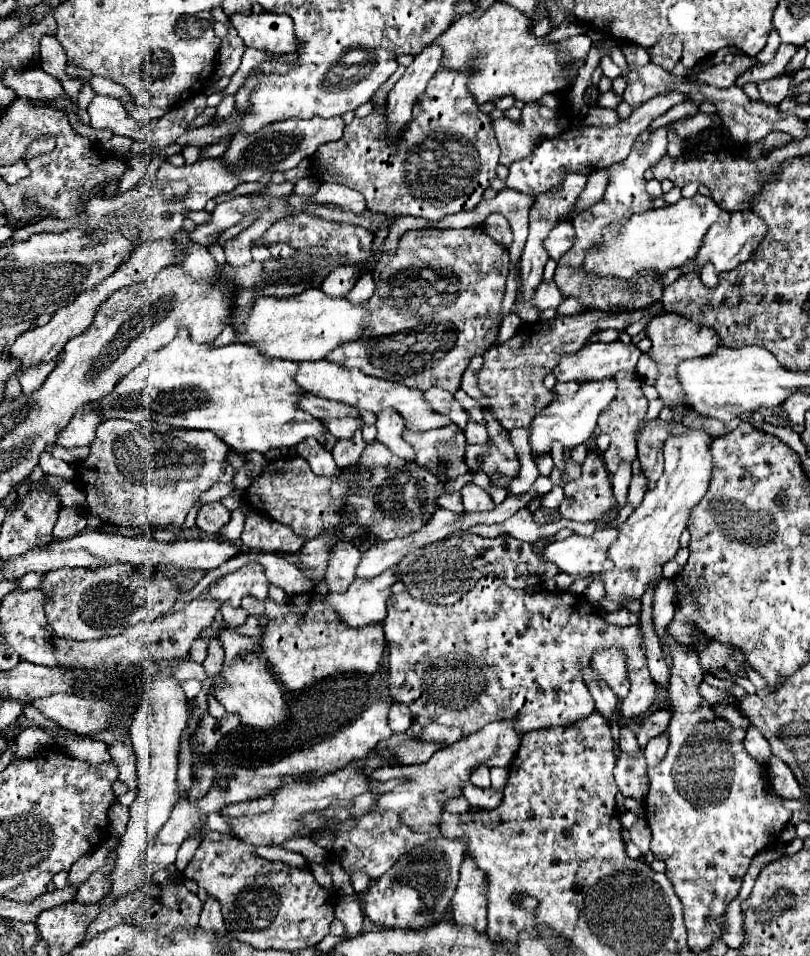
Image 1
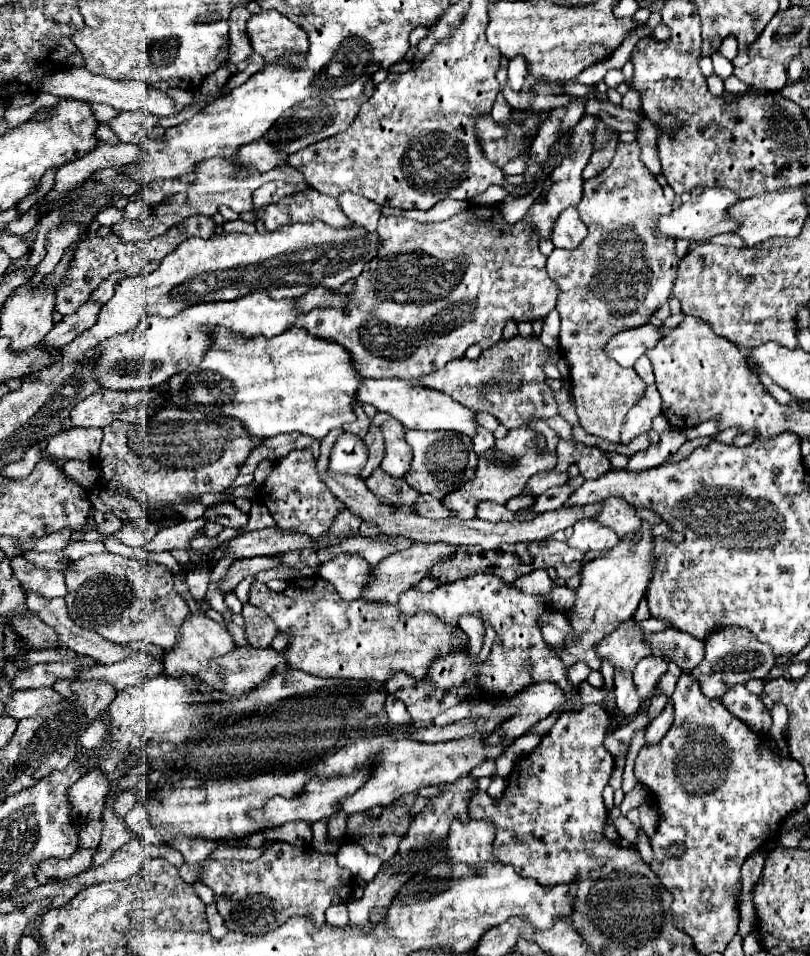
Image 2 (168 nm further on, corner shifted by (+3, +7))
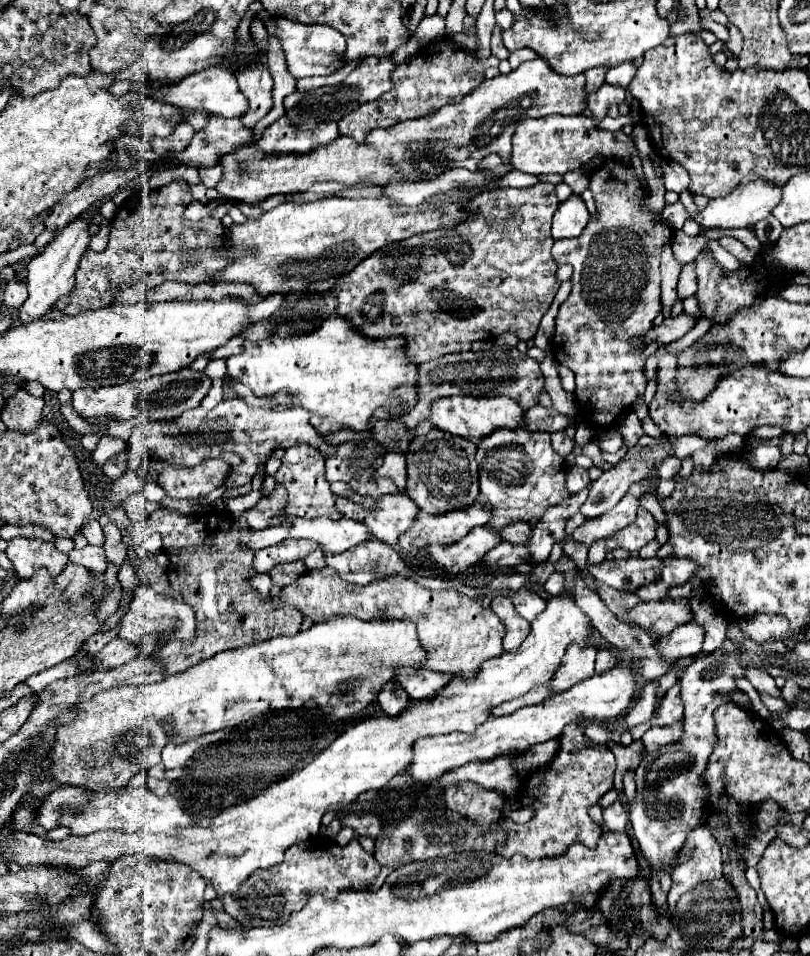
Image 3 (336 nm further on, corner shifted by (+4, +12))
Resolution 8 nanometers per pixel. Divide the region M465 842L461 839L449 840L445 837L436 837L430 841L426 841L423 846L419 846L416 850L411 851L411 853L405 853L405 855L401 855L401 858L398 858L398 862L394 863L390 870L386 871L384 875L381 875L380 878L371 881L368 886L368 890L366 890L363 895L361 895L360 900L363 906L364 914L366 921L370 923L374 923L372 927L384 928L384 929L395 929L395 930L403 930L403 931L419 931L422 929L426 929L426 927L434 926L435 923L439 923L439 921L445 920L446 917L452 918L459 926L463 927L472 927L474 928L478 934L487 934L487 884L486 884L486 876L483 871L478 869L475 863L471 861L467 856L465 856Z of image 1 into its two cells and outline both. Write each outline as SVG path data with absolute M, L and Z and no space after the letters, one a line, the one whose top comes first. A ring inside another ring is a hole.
M436 837L426 841L411 853L405 853L398 858L390 870L380 878L371 881L360 900L363 906L366 921L374 923L372 927L395 929L403 931L419 931L435 923L445 920L450 913L451 901L459 881L459 870L465 858L465 842L461 839L449 840L445 837Z
M467 856L459 870L459 881L451 901L449 917L459 926L472 927L478 934L487 934L487 884L483 871Z

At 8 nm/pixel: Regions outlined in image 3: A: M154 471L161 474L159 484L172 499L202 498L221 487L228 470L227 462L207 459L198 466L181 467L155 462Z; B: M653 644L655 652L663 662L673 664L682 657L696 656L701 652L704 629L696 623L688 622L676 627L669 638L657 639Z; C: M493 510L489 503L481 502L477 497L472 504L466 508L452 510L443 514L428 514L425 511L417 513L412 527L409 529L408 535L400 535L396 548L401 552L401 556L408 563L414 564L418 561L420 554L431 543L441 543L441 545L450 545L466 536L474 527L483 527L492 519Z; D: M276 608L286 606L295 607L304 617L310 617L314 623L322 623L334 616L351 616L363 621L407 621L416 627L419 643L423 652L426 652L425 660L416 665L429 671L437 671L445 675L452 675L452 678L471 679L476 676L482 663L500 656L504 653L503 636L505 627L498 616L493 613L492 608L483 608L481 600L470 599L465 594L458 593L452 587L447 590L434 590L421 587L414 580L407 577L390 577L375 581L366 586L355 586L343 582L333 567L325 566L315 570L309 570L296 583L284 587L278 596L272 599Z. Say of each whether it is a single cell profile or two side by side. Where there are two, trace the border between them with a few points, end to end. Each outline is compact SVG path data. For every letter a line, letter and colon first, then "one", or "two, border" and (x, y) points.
A: one
B: one
C: one
D: one

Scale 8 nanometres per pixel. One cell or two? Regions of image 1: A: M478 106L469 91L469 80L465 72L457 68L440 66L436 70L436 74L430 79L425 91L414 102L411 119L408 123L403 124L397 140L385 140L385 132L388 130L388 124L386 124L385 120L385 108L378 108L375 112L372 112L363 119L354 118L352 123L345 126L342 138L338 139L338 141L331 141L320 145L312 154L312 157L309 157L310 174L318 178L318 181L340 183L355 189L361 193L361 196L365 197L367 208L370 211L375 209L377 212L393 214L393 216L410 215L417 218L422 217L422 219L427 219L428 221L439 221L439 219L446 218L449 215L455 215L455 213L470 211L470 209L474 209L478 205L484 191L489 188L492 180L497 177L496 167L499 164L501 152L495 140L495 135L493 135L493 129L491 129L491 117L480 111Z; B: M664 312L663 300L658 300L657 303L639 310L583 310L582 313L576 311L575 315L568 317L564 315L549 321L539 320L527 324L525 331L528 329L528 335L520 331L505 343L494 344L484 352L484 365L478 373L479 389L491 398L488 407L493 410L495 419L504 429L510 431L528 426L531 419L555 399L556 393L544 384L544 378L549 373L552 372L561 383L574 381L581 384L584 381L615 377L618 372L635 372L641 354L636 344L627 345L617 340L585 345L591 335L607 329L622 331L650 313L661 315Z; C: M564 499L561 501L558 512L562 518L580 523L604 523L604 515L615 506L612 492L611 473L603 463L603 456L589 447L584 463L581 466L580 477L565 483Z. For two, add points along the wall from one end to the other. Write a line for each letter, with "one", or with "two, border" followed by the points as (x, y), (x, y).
A: one
B: two, border (584, 343), (572, 353), (564, 354), (551, 371)
C: one

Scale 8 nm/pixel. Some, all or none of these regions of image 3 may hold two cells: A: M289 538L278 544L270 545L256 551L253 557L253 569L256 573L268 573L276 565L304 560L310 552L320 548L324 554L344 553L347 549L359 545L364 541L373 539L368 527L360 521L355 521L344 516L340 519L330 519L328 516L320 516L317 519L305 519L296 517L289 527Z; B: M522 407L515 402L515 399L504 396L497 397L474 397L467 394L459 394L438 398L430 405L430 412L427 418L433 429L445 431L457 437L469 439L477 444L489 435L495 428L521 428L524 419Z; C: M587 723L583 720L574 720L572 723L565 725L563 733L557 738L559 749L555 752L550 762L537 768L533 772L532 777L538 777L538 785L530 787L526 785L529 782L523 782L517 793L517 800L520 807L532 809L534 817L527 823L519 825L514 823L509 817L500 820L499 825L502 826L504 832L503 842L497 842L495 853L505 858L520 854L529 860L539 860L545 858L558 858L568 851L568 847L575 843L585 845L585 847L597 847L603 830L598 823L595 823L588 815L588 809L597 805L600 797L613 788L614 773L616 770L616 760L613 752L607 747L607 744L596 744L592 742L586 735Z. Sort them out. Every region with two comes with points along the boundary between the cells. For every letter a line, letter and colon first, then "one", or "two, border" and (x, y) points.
A: two, border (289, 538), (306, 538), (318, 546)
B: one
C: one

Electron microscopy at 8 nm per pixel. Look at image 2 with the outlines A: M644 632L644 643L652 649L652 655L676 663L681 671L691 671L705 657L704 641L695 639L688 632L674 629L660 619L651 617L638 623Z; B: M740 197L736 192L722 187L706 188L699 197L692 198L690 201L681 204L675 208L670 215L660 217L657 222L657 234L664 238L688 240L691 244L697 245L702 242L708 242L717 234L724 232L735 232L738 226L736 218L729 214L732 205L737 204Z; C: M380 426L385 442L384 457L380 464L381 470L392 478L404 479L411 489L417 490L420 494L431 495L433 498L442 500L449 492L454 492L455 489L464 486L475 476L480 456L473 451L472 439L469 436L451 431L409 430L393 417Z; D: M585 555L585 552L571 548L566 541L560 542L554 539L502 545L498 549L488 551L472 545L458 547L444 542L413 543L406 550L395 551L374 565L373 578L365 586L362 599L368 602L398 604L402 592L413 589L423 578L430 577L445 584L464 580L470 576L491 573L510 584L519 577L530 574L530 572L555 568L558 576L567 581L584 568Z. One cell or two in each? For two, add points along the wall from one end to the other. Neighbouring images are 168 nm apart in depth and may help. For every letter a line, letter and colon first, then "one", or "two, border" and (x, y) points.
A: two, border (672, 628), (658, 631), (644, 633)
B: one
C: two, border (406, 429), (404, 439), (411, 449), (411, 460), (408, 472), (404, 478)
D: two, border (458, 547), (450, 558), (440, 560), (432, 568), (431, 577)

